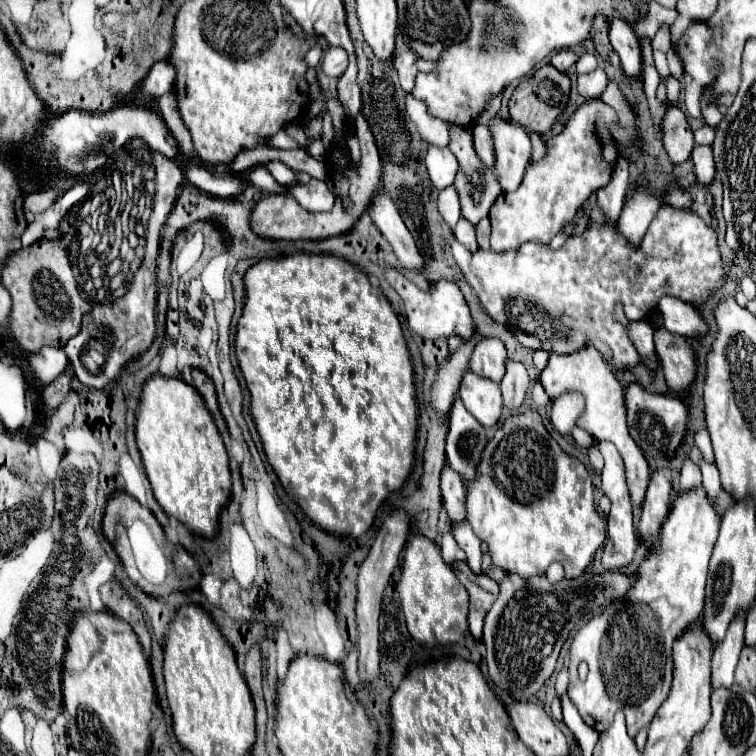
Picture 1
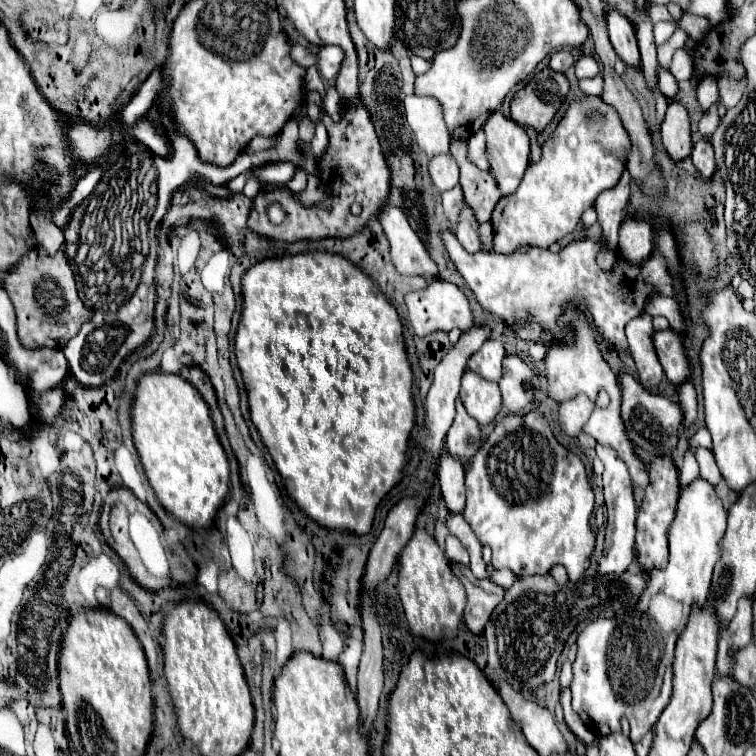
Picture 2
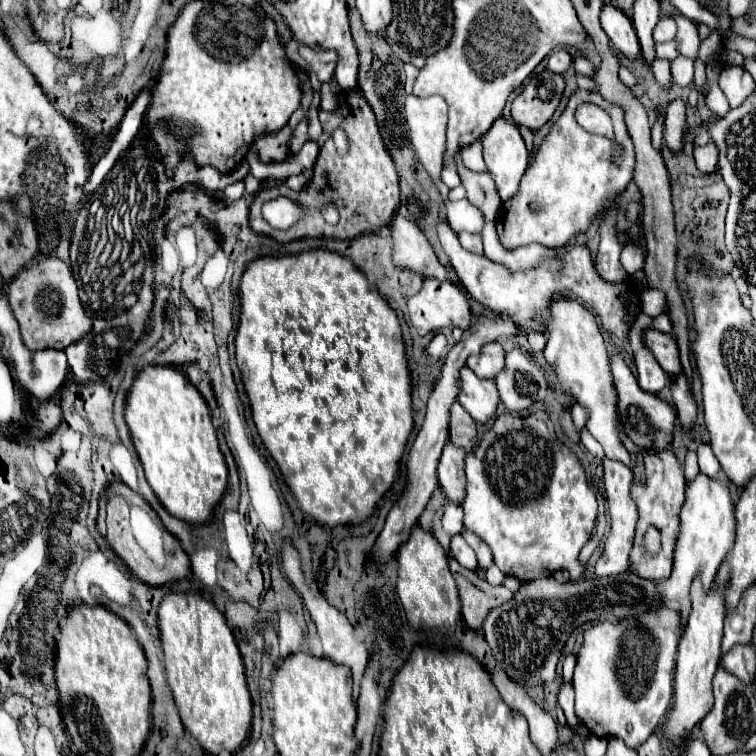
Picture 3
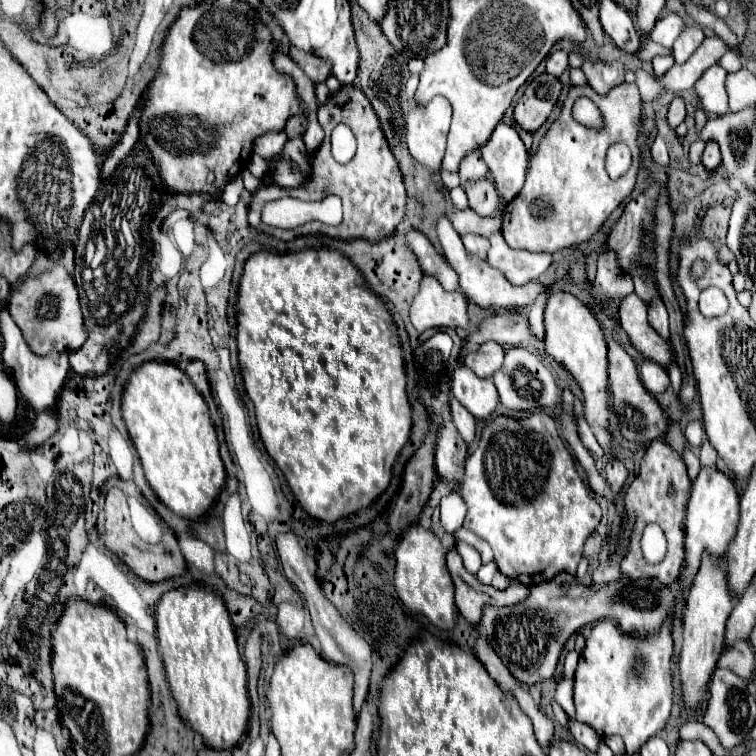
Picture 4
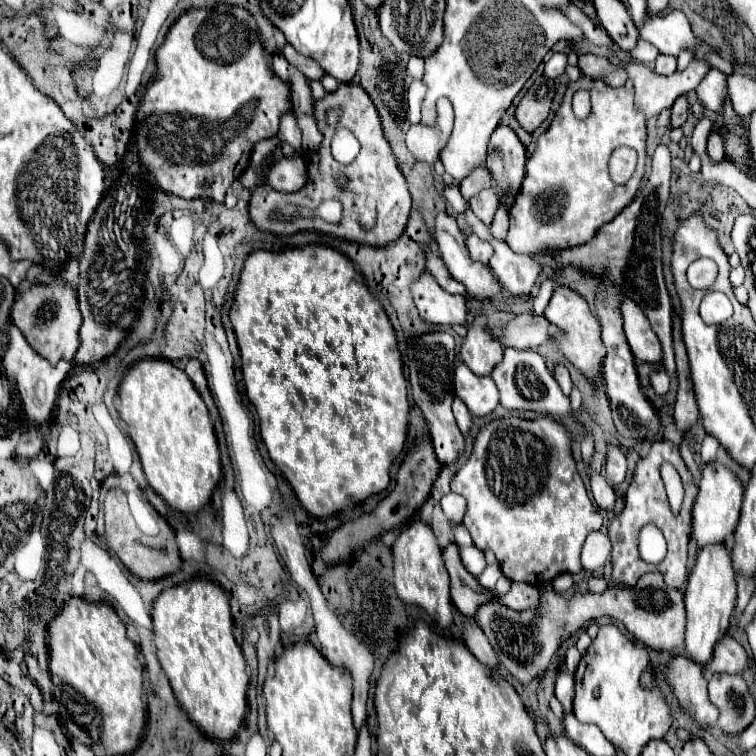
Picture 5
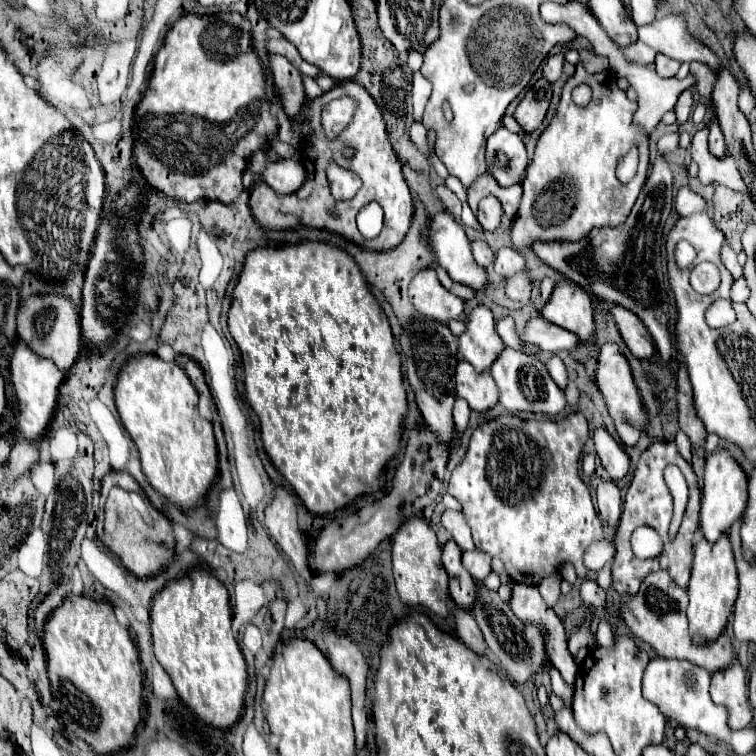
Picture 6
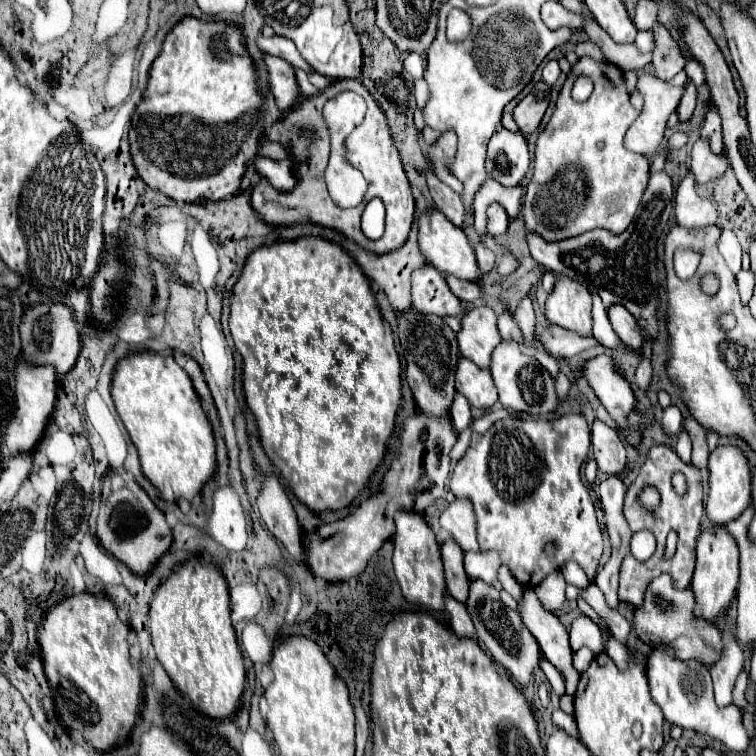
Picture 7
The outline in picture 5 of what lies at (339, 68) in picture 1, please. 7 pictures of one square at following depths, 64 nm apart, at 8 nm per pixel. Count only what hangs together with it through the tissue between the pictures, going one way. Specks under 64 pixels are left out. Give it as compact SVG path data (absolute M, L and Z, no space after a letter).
M286 44L284 46L284 50L282 50L282 54L286 56L286 60L292 64L292 66L296 66L308 80L320 80L326 72L324 72L324 68L316 62L316 60L312 60L312 58L306 58L306 56L302 56L302 54L298 54L290 44Z

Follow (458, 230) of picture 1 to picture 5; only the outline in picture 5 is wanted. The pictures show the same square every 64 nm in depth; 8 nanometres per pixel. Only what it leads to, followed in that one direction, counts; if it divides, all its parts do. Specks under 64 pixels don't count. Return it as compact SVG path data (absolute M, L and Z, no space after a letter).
M470 234L468 238L466 238L466 248L468 248L468 252L470 252L470 256L474 258L474 260L478 260L478 262L484 262L484 264L488 264L488 260L490 260L490 256L492 256L492 244L490 242L486 242L486 240L480 240L476 234Z

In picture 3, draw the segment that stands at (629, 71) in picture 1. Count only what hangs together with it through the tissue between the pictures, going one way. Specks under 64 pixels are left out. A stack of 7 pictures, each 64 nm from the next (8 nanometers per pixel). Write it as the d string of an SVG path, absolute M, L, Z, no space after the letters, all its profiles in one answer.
M606 4L602 10L602 16L600 16L600 22L616 52L626 56L628 60L636 60L640 56L636 32L632 28L632 22L624 16L622 10L618 10L612 4Z

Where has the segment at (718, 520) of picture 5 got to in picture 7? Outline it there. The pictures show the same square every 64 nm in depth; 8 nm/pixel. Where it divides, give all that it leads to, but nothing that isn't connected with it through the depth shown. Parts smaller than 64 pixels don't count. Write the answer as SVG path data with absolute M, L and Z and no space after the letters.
M718 446L714 452L710 452L708 456L708 502L706 502L706 516L710 520L708 528L718 528L718 526L726 526L728 522L736 520L752 502L750 498L750 468L748 468L748 460L742 454L740 448L736 446Z

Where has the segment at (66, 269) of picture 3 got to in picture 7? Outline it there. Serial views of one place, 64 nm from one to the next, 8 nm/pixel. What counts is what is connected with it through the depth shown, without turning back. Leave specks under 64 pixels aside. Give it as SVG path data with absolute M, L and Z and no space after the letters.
M36 304L22 314L20 324L22 354L30 364L52 364L58 370L58 376L64 376L78 360L80 354L80 334L72 316L72 310L66 304Z

